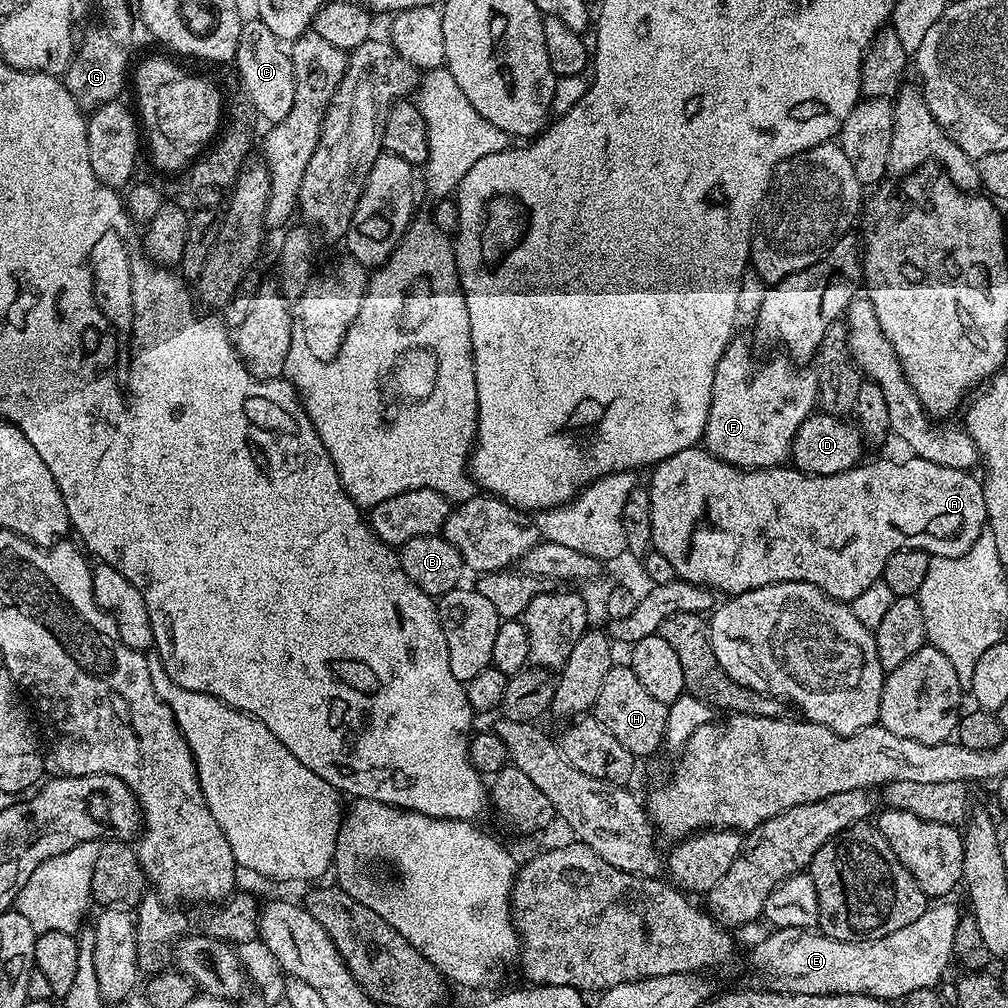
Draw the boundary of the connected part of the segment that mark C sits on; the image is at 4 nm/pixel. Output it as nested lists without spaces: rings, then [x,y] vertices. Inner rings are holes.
[[[259,18],[251,19],[245,19],[241,23],[234,67],[240,75],[240,84],[244,87],[249,102],[256,107],[257,114],[268,120],[269,125],[273,125],[282,122],[282,118],[290,114],[290,106],[294,106],[292,57],[275,32],[270,30],[270,26],[266,26],[266,22]]]

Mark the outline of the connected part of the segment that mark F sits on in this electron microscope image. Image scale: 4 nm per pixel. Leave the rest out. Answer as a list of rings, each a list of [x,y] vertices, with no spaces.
[[[732,339],[718,358],[702,444],[719,460],[741,470],[779,468],[791,457],[796,431],[817,407],[817,377],[796,376],[797,365],[784,354],[755,368],[751,346],[740,339]]]

